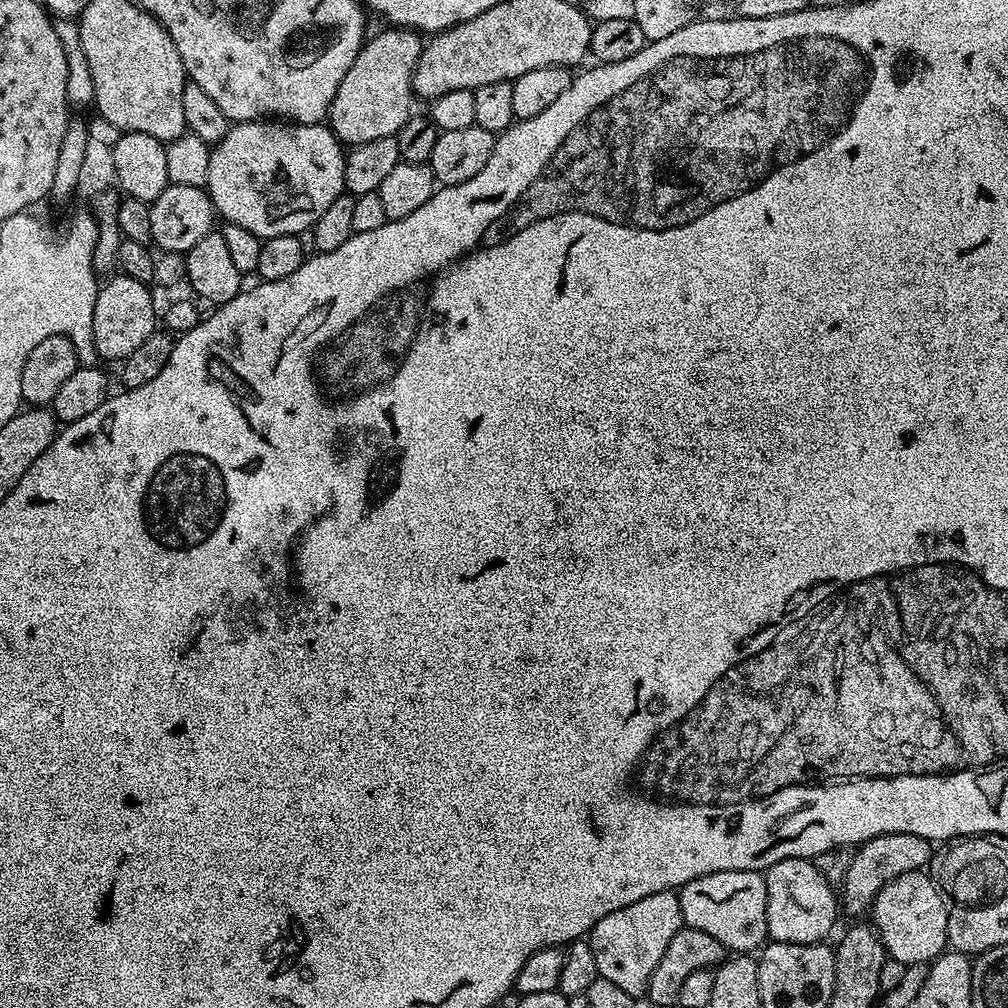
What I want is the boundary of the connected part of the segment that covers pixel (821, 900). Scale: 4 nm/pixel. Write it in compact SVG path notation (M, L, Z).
M790 858L770 866L763 873L766 882L766 926L768 936L778 944L819 944L827 941L828 931L836 924L838 896L832 893L828 880L815 868L811 859Z

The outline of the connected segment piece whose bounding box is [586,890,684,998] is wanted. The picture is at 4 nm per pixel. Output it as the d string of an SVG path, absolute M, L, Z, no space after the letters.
M672 890L650 894L642 898L642 902L614 910L614 914L606 914L606 918L593 926L586 937L588 945L594 950L597 977L614 982L618 990L626 990L626 994L633 998L643 997L648 991L654 966L662 962L662 954L666 954L666 946L670 946L670 938L680 932L683 924L680 898Z

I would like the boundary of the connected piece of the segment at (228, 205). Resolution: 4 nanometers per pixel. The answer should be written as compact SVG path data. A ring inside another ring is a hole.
M267 119L236 122L210 151L210 174L206 191L221 221L242 226L250 234L269 240L275 236L295 236L322 218L330 202L345 191L343 168L345 149L331 128L323 123L269 122Z

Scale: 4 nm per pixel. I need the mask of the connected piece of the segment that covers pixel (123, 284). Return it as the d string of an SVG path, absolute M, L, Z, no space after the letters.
M123 274L113 275L113 280L108 285L101 287L96 294L96 305L94 306L94 346L96 355L101 361L116 360L123 362L127 356L134 354L150 334L158 328L158 310L152 305L152 296L148 293L149 285L142 280L135 280Z

